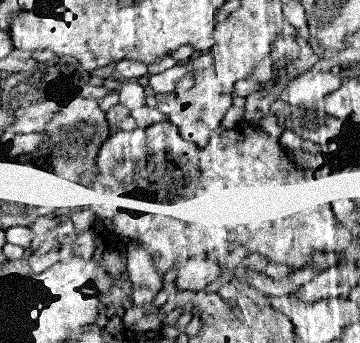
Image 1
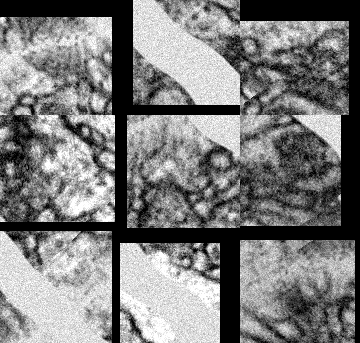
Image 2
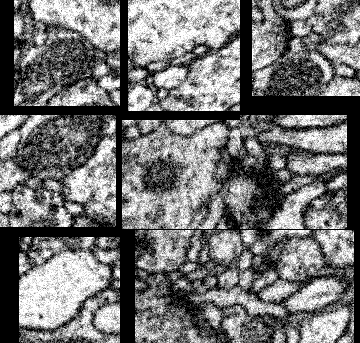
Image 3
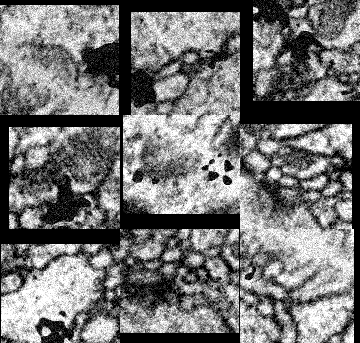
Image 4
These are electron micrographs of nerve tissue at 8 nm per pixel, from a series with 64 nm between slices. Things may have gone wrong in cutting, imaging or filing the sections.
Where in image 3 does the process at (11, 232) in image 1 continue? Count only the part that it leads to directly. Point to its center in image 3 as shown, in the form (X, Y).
(3, 202)

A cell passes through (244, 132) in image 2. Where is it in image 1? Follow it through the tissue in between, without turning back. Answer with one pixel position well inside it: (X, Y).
(306, 90)

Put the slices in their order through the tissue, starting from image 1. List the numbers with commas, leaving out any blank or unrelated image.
1, 4, 3, 2

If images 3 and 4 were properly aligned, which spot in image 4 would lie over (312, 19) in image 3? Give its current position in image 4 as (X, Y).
(307, 18)

